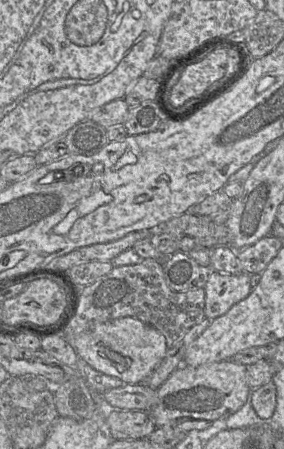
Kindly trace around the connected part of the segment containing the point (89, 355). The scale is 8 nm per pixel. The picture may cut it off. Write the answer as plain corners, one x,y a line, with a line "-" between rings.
120,317
92,325
69,343
79,358
92,368
129,384
142,383
161,362
168,349
166,339
159,330
135,317

